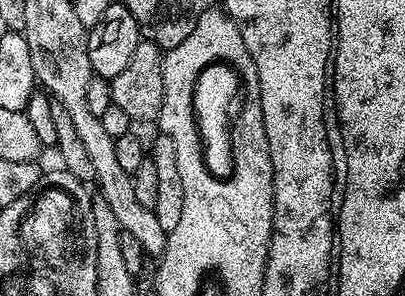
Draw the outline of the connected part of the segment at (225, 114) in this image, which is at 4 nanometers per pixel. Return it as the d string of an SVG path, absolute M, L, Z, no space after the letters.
M213 62L197 75L193 91L193 112L197 120L198 136L203 147L204 170L216 179L225 180L233 173L235 139L233 126L240 114L243 86L235 68L225 62Z

